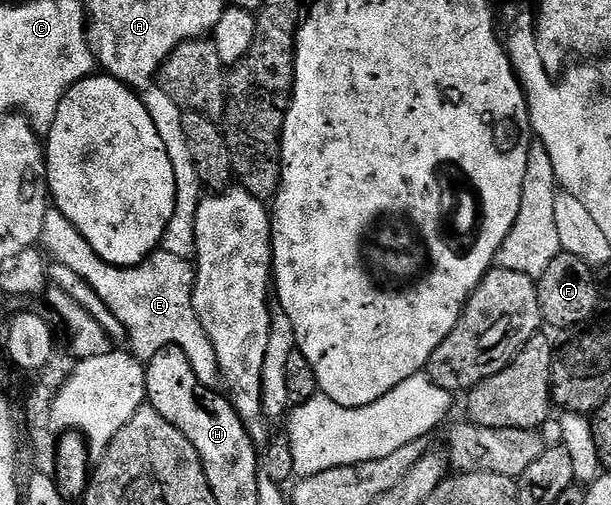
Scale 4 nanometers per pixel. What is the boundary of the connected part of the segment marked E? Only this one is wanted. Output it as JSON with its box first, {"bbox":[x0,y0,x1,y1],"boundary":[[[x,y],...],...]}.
{"bbox":[41,207,219,387],"boundary":[[[53,207],[46,210],[41,244],[46,245],[45,252],[47,254],[50,252],[57,264],[72,267],[72,271],[76,271],[76,275],[85,279],[94,288],[96,295],[100,295],[102,302],[113,311],[116,319],[120,319],[120,323],[124,323],[128,334],[128,345],[131,345],[129,348],[134,357],[143,363],[148,363],[153,359],[155,353],[167,347],[182,349],[186,352],[186,358],[190,360],[190,366],[196,371],[202,385],[210,387],[215,384],[214,380],[219,380],[216,351],[193,307],[195,266],[189,260],[177,258],[176,255],[170,255],[163,251],[155,251],[138,265],[129,267],[110,265],[104,259],[100,259],[100,255],[96,255],[96,251],[92,251],[92,247],[82,238],[80,231],[76,231],[73,223],[61,211]]]}

